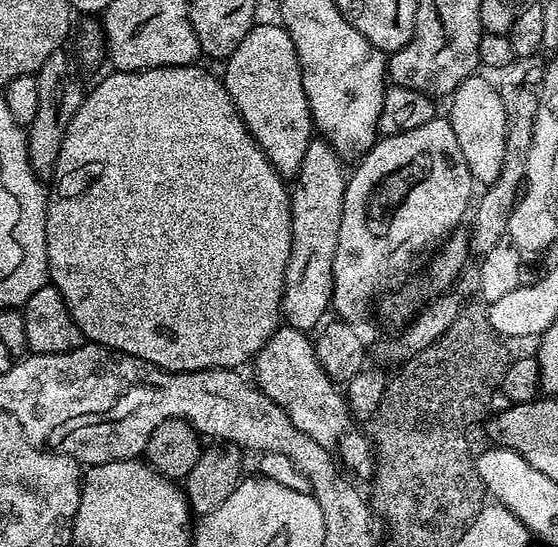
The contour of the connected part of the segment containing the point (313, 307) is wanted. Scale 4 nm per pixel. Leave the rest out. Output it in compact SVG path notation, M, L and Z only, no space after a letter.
M323 138L312 139L293 184L291 197L291 249L283 283L281 316L292 328L318 329L331 308L333 258L337 254L337 234L341 230L343 195L348 173L343 173L340 153Z

